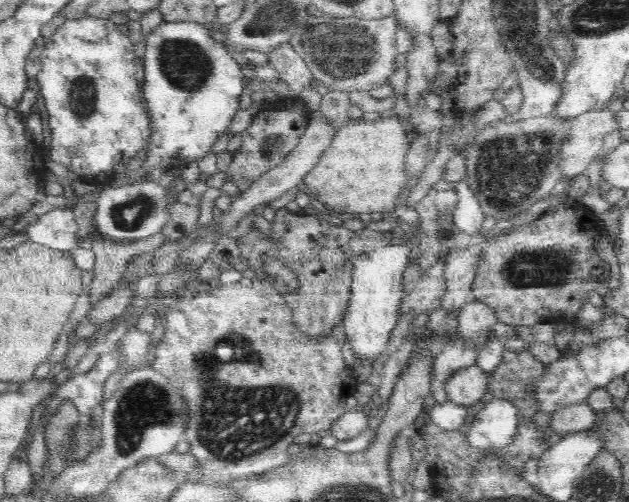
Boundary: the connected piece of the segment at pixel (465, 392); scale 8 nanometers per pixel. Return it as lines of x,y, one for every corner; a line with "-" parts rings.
474,365
455,372
440,388
445,389
450,402
468,407
487,399
488,386
489,374

